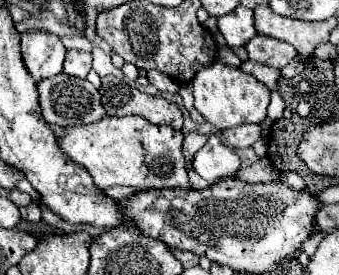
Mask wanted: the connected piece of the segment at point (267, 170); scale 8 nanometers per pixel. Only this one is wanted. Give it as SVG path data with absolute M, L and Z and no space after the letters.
M263 158L247 168L241 168L237 172L237 180L247 184L269 184L273 180L279 180L279 170L267 158Z

